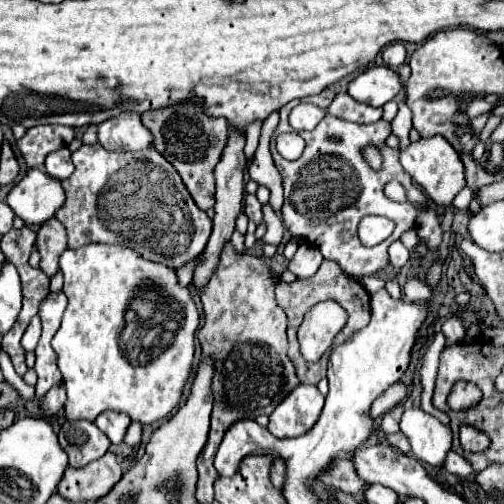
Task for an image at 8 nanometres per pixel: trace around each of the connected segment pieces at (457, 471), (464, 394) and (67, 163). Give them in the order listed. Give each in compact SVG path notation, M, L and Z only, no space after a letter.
M453 450L447 454L445 468L447 468L451 474L459 476L459 478L471 478L471 476L475 476L475 470L471 468L471 462L469 462L467 458L459 456L459 454L453 452Z
M457 382L449 394L449 406L453 410L465 410L479 400L481 400L479 388L475 388L473 384L467 384L467 382Z
M61 148L59 152L51 152L45 160L45 172L57 180L65 180L73 174L73 162L69 148Z

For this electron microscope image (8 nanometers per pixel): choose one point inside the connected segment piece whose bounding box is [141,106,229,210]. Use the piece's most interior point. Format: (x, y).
(192, 142)

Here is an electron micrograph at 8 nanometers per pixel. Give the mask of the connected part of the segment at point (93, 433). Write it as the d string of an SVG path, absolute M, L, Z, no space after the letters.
M67 420L59 432L59 444L67 452L71 468L81 468L101 458L111 446L107 436L89 420Z

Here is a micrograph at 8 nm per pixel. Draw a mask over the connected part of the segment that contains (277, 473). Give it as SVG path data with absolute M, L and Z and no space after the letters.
M276 458L271 466L271 482L276 488L282 489L287 480L287 466L283 458Z

